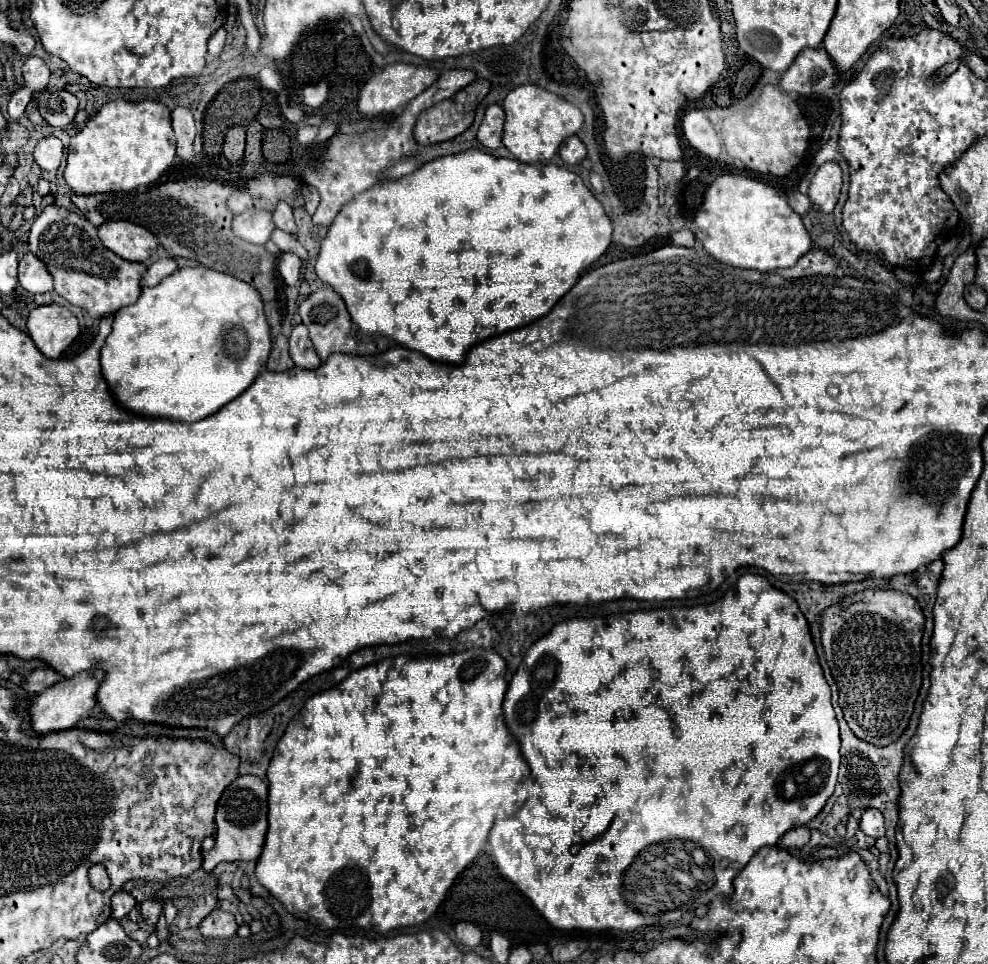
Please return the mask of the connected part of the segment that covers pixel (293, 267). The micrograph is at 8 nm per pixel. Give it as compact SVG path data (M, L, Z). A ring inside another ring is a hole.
M283 252L283 254L279 254L277 270L279 270L283 282L287 286L293 286L299 282L299 276L301 276L301 258L293 252Z

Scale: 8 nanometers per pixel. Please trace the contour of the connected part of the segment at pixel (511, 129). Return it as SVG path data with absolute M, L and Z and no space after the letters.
M523 84L507 94L503 100L505 110L505 126L503 126L503 146L521 162L535 164L551 160L561 142L579 132L583 126L583 114L577 106L569 104L567 100L559 98L545 88L535 84Z

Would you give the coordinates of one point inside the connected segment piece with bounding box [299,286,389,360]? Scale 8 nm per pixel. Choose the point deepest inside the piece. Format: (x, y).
(323, 311)

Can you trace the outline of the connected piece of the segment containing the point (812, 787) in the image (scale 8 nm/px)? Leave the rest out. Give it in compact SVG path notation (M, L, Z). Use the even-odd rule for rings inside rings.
M743 574L723 598L709 606L639 610L611 618L575 618L555 624L547 636L539 638L527 650L509 684L503 708L505 722L521 744L531 775L517 792L527 793L527 800L513 816L493 824L489 844L493 846L493 856L501 874L507 876L531 900L539 914L559 930L633 932L639 926L677 922L699 904L707 904L719 894L731 894L733 888L717 888L717 880L721 878L721 882L727 882L729 886L733 874L737 874L761 846L777 844L785 832L811 822L823 810L837 784L841 762L839 726L831 706L831 690L823 678L807 620L793 598L775 590L763 576L755 574ZM815 758L825 762L811 762L805 766L807 760Z

